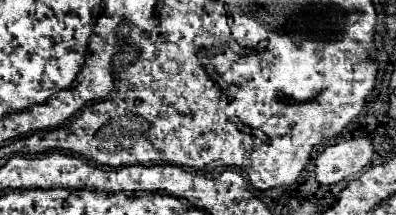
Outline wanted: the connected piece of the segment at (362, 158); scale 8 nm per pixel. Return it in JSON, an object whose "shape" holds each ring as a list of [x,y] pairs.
{"shape":[[[352,138],[328,146],[316,158],[316,180],[320,184],[336,184],[352,174],[362,172],[374,154],[368,138]]]}

